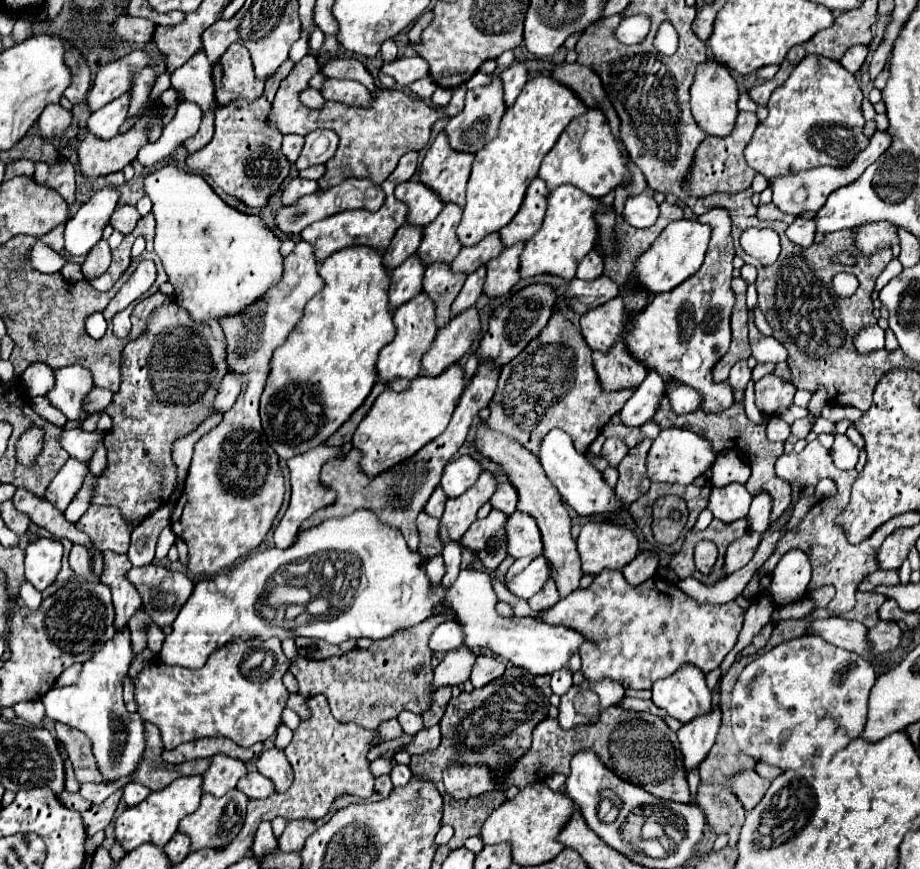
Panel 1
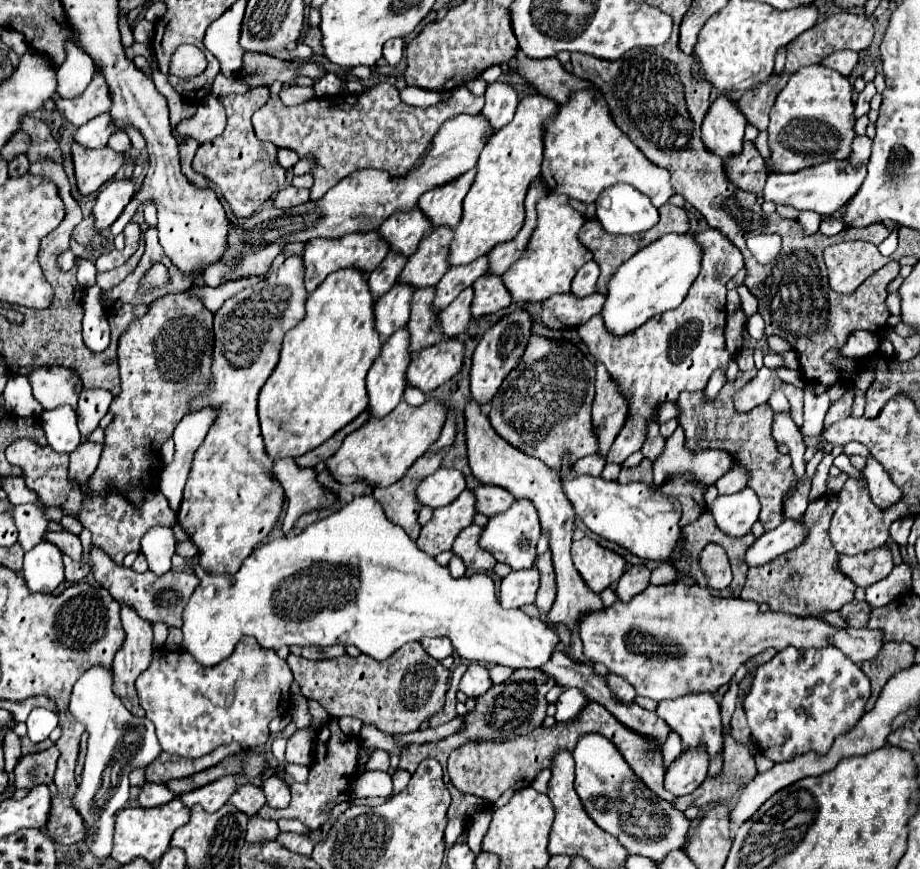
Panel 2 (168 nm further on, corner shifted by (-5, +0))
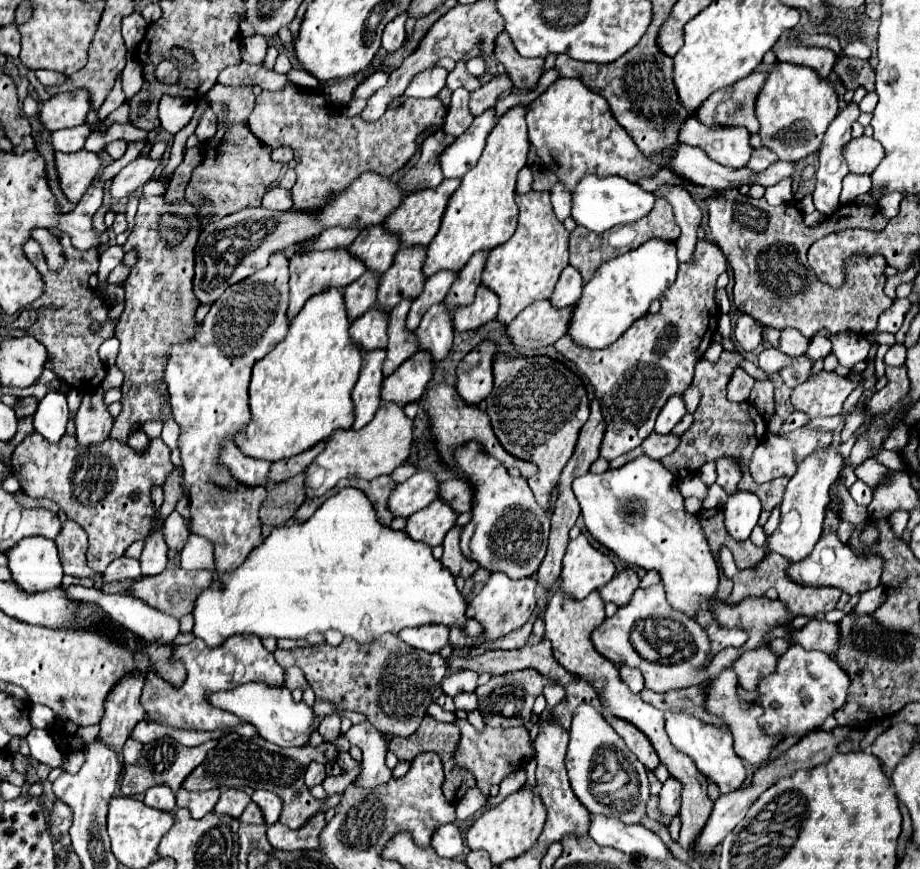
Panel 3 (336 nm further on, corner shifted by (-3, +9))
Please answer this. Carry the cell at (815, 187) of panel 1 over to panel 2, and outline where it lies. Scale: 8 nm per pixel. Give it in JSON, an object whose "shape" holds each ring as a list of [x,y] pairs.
{"shape":[[[827,161],[797,173],[771,173],[763,187],[763,199],[777,205],[791,205],[799,211],[815,211],[819,215],[831,215],[853,197],[865,179],[865,167],[851,167],[847,161]]]}

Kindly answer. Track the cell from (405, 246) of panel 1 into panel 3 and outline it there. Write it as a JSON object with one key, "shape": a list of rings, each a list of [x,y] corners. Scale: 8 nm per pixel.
{"shape":[[[369,270],[365,272],[365,276],[361,276],[361,280],[355,280],[353,284],[349,284],[349,288],[343,288],[343,296],[345,296],[345,304],[351,320],[359,318],[375,304],[379,278],[381,278],[379,274]]]}

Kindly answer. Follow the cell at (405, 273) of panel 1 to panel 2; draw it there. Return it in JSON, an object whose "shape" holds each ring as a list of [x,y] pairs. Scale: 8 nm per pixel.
{"shape":[[[395,283],[395,287],[375,303],[375,329],[379,337],[387,339],[395,329],[407,325],[411,297],[413,289],[409,285]]]}

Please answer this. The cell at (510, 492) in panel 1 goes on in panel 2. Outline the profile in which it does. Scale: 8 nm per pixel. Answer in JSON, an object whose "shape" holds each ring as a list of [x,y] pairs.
{"shape":[[[479,485],[473,489],[473,493],[475,493],[477,513],[483,513],[487,517],[501,513],[503,509],[509,509],[511,503],[515,501],[515,497],[511,497],[511,493],[507,493],[501,487],[495,487],[495,485]]]}

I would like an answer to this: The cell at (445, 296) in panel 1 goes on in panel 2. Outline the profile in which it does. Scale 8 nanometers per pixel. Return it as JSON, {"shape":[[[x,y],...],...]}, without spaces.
{"shape":[[[435,287],[415,289],[411,299],[411,317],[407,331],[411,333],[411,355],[425,347],[431,347],[443,339],[437,323],[437,313],[431,313],[431,299],[435,297]]]}

